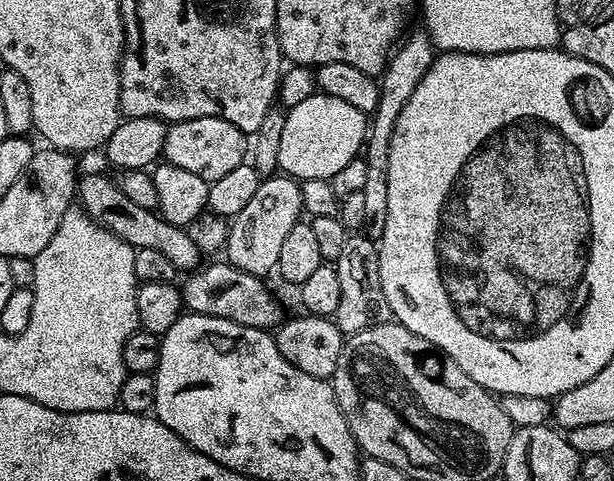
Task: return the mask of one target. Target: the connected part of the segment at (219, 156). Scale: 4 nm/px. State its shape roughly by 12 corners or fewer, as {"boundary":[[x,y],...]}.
{"boundary":[[221,117],[168,126],[162,158],[210,185],[248,155]]}

